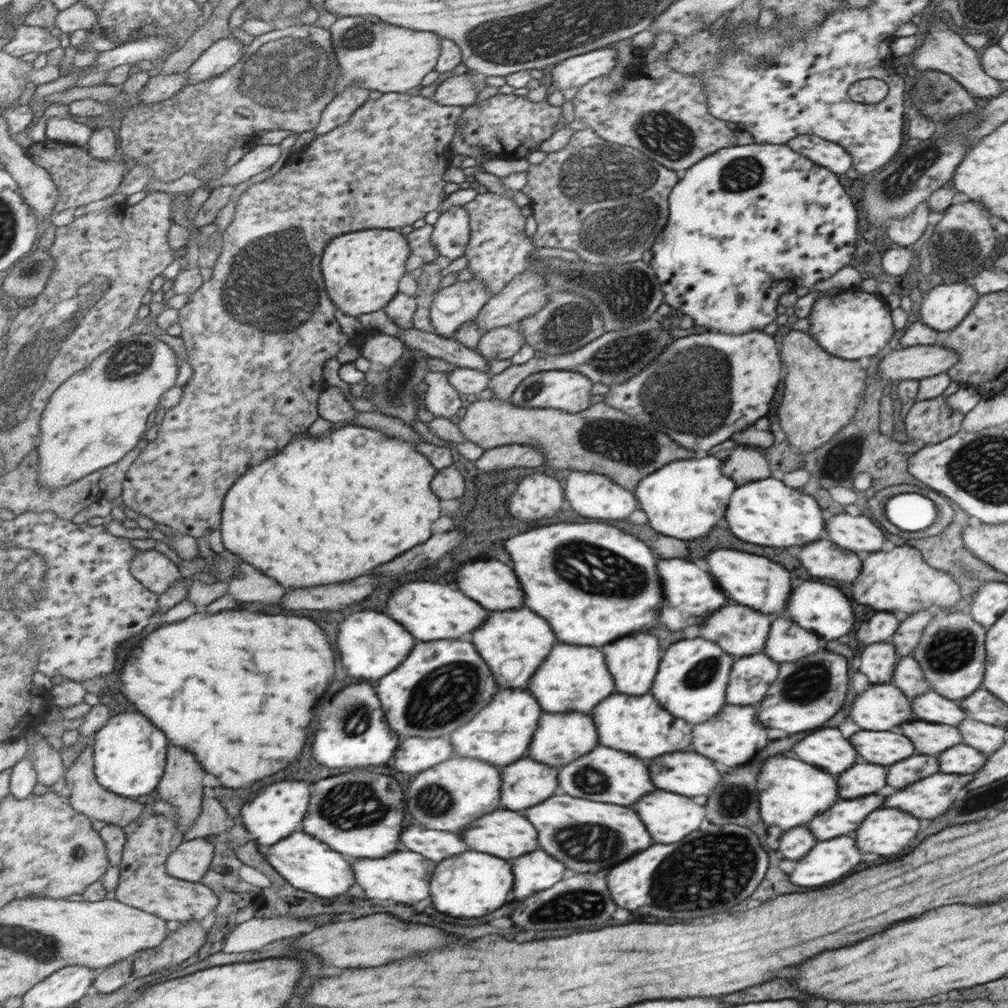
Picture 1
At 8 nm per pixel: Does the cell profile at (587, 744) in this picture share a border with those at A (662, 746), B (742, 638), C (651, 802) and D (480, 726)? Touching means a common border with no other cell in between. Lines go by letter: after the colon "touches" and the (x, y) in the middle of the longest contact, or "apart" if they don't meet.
A: touches (594, 727)
B: apart
C: apart
D: touches (534, 734)

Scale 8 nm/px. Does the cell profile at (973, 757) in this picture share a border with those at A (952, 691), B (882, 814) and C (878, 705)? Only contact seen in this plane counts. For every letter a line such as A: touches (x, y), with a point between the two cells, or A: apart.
A: apart
B: apart
C: apart

